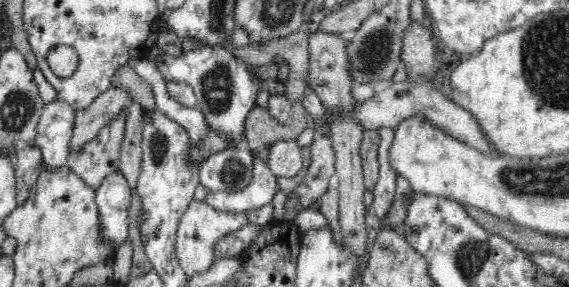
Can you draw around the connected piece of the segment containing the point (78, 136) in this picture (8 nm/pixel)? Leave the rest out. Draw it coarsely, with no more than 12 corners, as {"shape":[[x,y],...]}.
{"shape":[[111,86],[74,110],[71,153],[127,109],[132,97]]}

